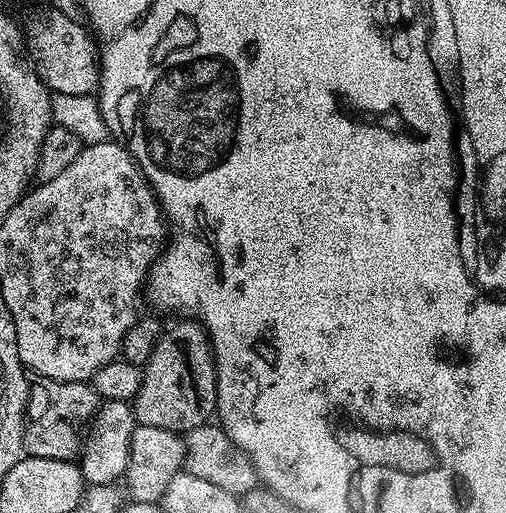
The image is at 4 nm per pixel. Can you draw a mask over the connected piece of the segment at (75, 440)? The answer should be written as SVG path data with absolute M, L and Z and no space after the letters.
M35 376L30 381L27 394L27 410L23 418L23 450L26 455L37 458L74 461L81 452L81 433L90 425L101 405L101 398L90 383L61 382L53 378Z

